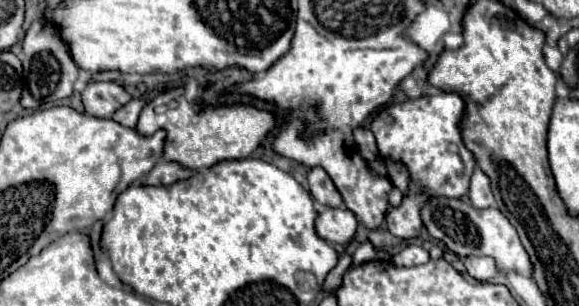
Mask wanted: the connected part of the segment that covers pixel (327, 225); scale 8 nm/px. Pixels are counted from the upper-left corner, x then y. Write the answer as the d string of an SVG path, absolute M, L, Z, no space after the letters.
M326 208L316 218L316 234L330 244L348 244L356 234L358 220L346 208Z

